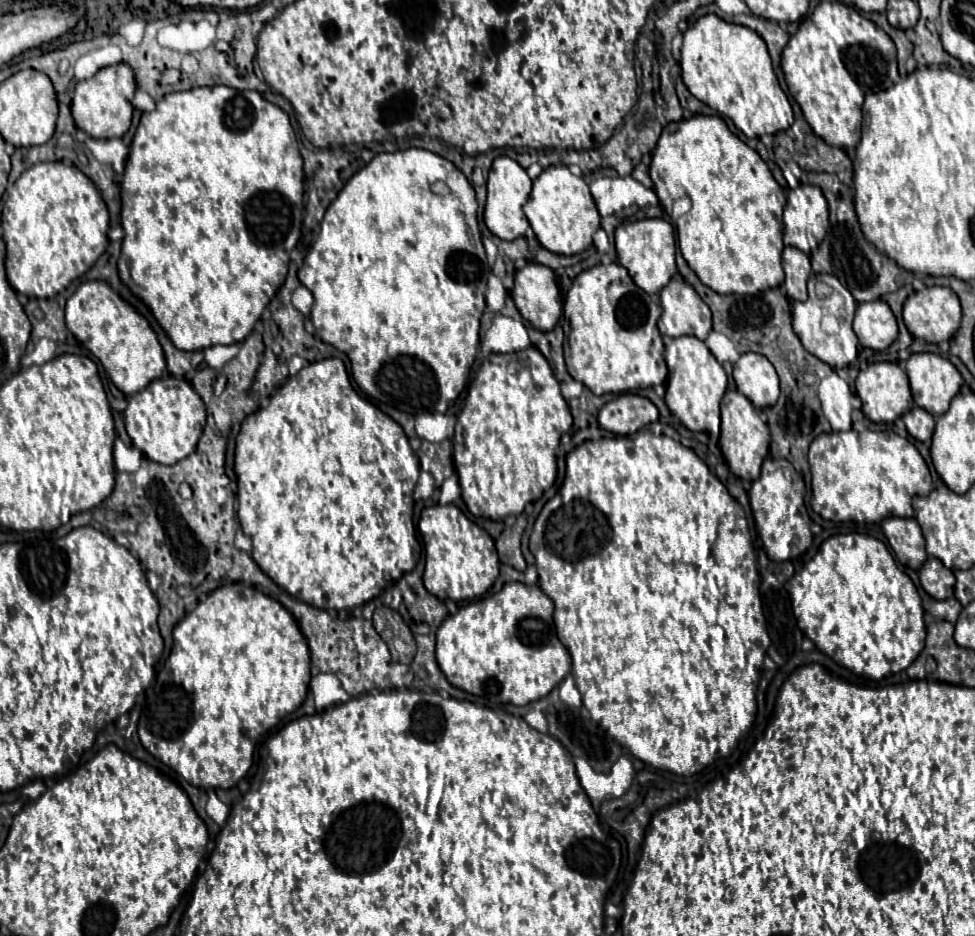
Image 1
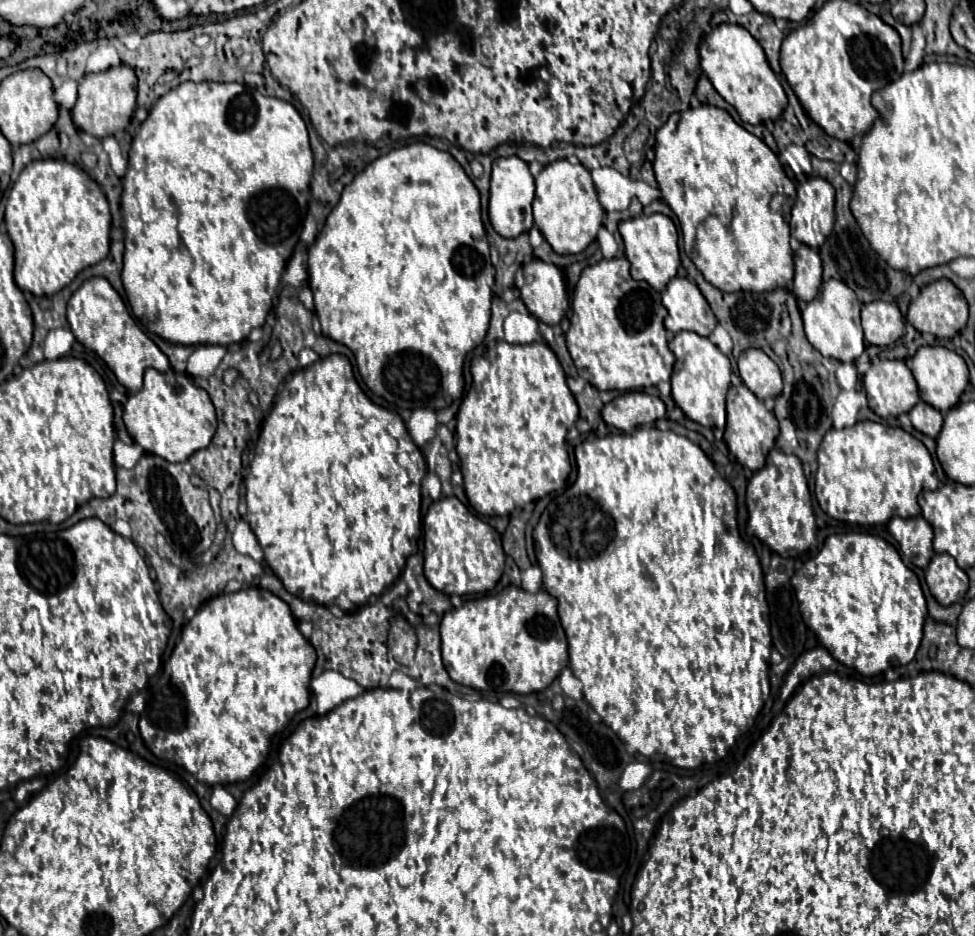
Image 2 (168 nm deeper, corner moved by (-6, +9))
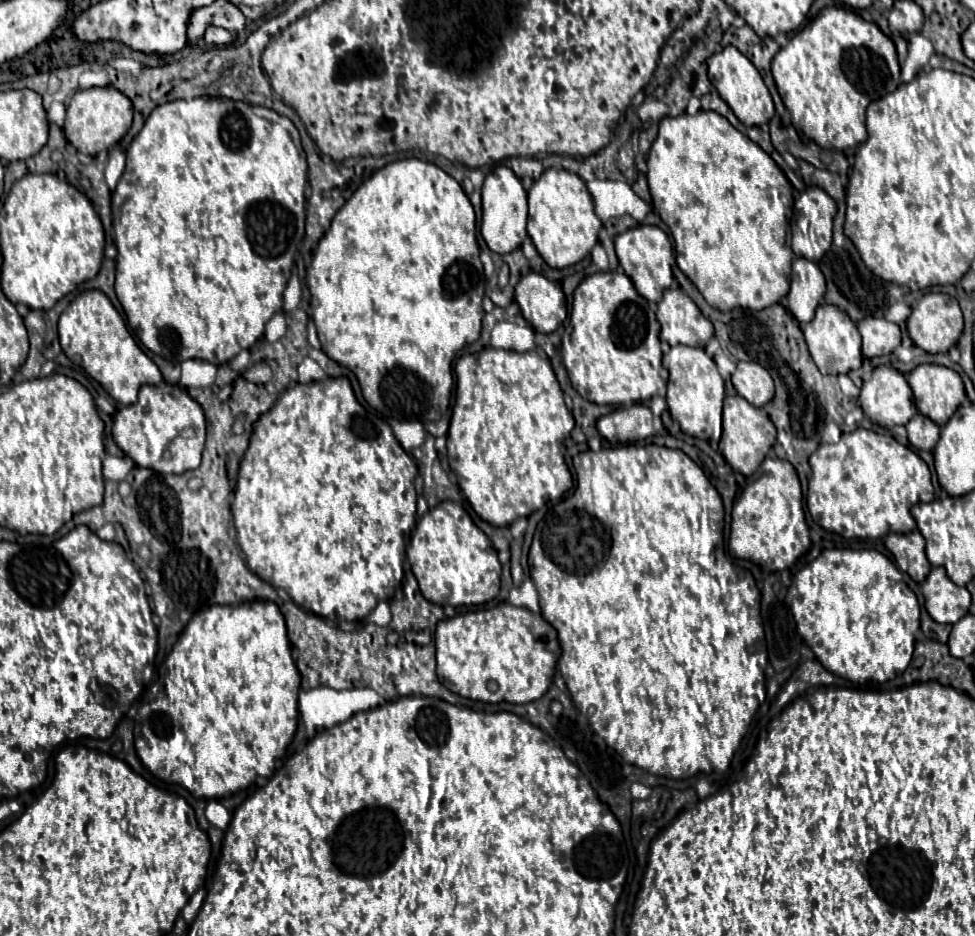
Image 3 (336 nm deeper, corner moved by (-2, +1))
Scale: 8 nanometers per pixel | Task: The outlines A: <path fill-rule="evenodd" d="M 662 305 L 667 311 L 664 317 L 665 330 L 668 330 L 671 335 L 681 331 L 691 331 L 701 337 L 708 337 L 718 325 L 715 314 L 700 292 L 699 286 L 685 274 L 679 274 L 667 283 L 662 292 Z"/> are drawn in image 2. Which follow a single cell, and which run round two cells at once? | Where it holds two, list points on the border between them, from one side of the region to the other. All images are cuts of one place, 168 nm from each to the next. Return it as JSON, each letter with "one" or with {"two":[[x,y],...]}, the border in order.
{"A":"one"}

